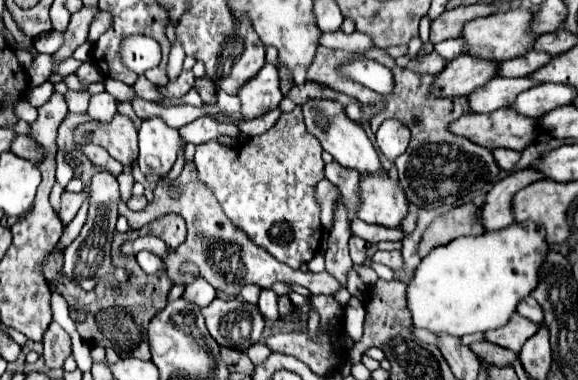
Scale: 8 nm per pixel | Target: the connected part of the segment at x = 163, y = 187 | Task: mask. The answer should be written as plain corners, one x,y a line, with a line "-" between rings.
186,162
182,174
176,180
176,186
182,188
182,198
180,200
172,200
168,194
170,182
168,178
160,178
156,188
154,188
154,200
140,212
132,212
128,210
126,204
122,201
118,204
119,215
126,216
130,222
130,228
142,228
166,214
178,214
186,220
188,226
188,236
186,240
176,248
176,252
170,252
168,256
168,278
172,284
190,284
194,280
192,274
182,276
180,264
182,262
194,262
200,268
200,278
204,278
208,284
212,284
216,290
224,292
226,296
238,296
242,286
246,284
258,284
262,288
272,288
274,282
286,282
286,284
300,284
306,286
312,294
334,294
340,286
338,280
334,280
334,276
330,276
328,272
320,272
320,274
312,274
312,272
302,272
302,270
294,270
288,264
282,264
280,260
276,260
270,252
266,252
264,248
256,246
248,234
238,228
230,218
226,218
226,214
222,212
220,202
216,200
214,192
202,184
198,180
198,170
194,166
194,162

